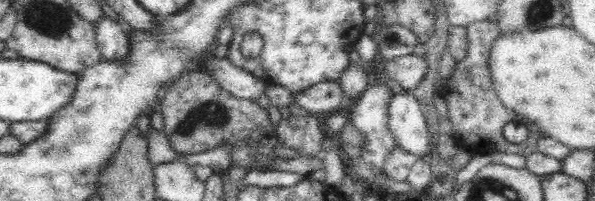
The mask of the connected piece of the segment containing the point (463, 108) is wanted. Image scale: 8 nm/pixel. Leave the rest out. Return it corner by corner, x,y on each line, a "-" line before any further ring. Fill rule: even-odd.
478,21
469,23
465,28
467,35
466,55
462,61
458,61
454,73
440,90
448,108
446,117
451,123
452,135
456,139
462,139
462,142
466,143
468,147
474,147
474,145
480,147
478,151
484,151
484,153
518,154
525,158
536,153
538,140
543,136
542,131
535,123
507,110
493,89
488,70
488,59
494,39
498,39
503,34
499,23
497,21
-
507,121
518,121
528,126
529,134
524,143
516,145
506,142
506,138
502,136
502,127
506,125

